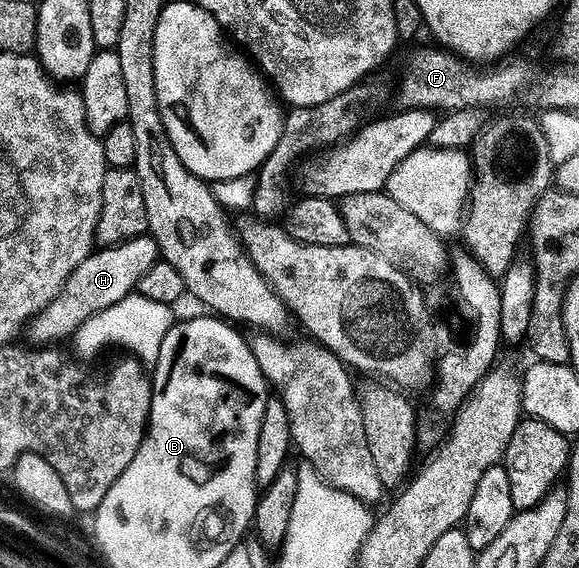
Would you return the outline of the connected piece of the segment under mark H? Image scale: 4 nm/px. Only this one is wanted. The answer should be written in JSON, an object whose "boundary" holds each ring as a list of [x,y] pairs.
{"boundary":[[[150,234],[112,248],[100,247],[92,252],[89,258],[85,258],[85,262],[77,266],[77,270],[73,270],[63,288],[69,298],[83,298],[83,304],[95,304],[96,316],[109,310],[109,306],[117,306],[117,302],[121,302],[138,289],[142,279],[160,262],[159,251],[159,241]]]}

